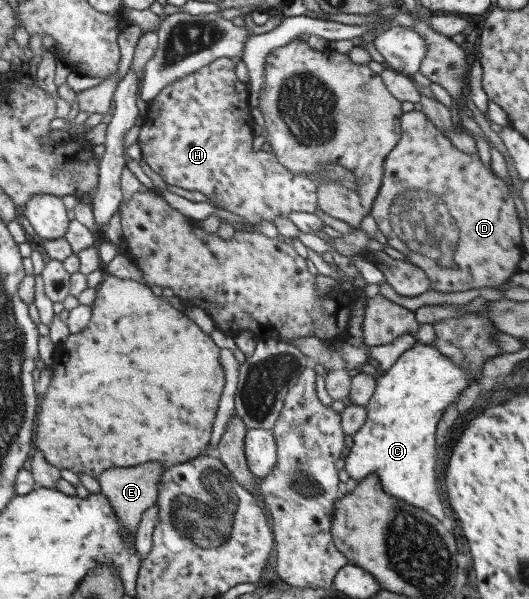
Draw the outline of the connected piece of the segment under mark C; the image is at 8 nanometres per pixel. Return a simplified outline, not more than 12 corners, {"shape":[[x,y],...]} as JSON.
{"shape":[[417,342],[383,374],[340,466],[446,520],[442,413],[476,384]]}

